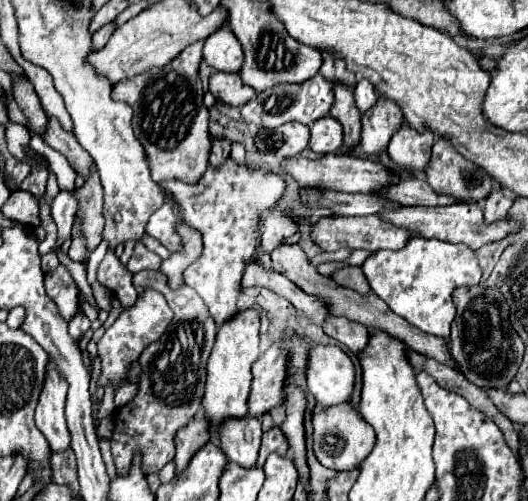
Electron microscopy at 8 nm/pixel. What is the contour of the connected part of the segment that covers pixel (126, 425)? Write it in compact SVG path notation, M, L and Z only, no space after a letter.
M139 271L137 277L137 293L141 295L145 289L155 289L165 295L169 307L175 317L167 331L159 341L145 347L139 357L141 377L137 395L123 407L113 413L113 435L111 435L111 453L119 475L127 475L131 469L135 453L141 455L141 471L145 475L159 473L175 457L175 431L183 429L197 413L203 389L205 389L205 367L215 343L217 325L211 319L207 307L201 297L191 287L169 289L167 279L161 271Z

